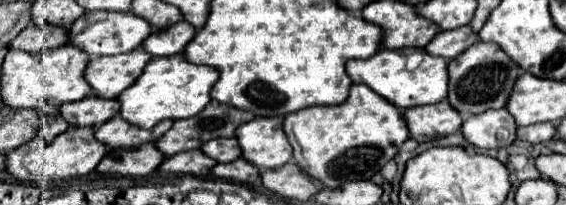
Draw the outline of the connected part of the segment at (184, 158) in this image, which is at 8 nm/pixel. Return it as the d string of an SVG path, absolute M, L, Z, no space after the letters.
M194 149L194 153L178 153L170 159L164 159L160 163L160 169L166 173L178 173L178 175L194 175L194 177L206 177L210 175L210 169L216 165L214 159L206 157L200 149Z

